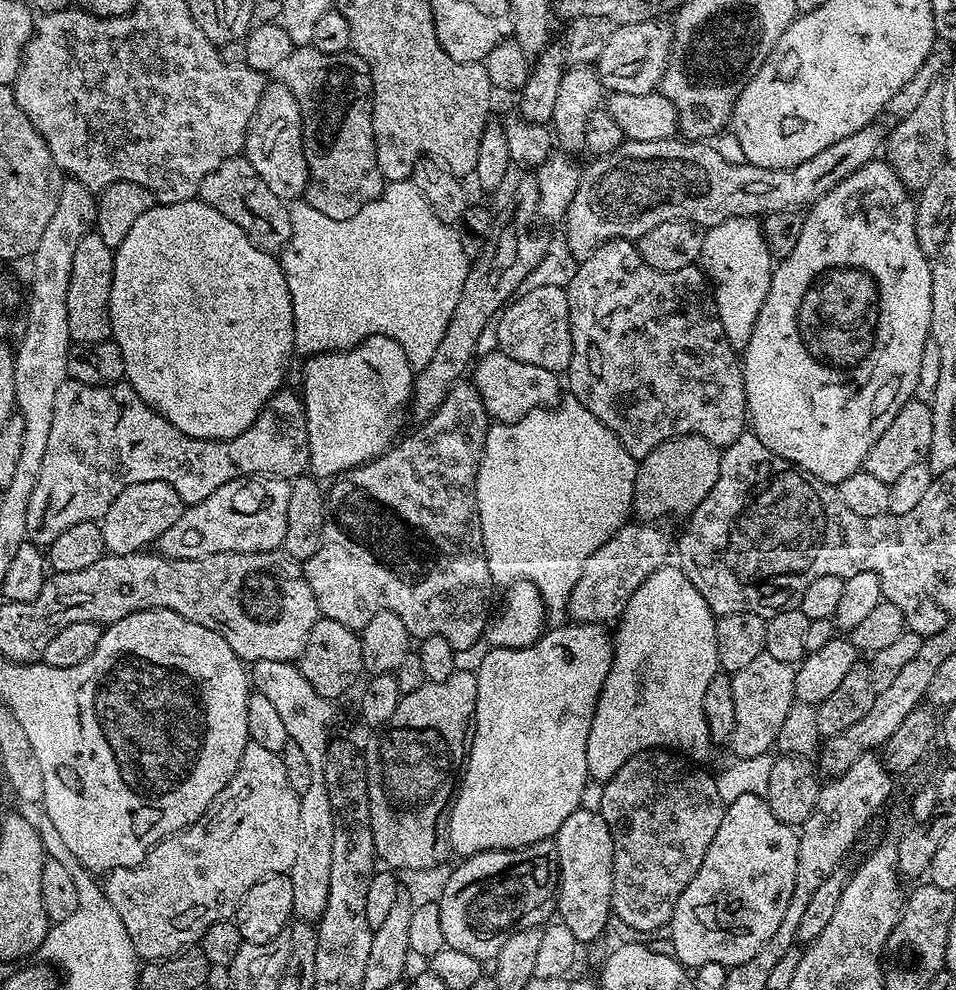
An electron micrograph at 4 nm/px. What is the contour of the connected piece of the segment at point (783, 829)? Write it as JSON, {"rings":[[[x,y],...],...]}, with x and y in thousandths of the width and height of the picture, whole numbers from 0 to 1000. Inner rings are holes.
{"rings":[[[780,801],[759,813],[755,834],[751,834],[751,842],[747,842],[747,851],[743,851],[743,859],[738,859],[738,867],[734,867],[734,876],[730,878],[730,883],[726,883],[726,891],[722,891],[718,899],[713,899],[713,907],[709,907],[709,915],[703,924],[701,942],[703,941],[704,959],[702,958],[702,961],[717,978],[727,980],[730,976],[738,976],[738,972],[751,972],[755,976],[767,978],[776,972],[785,972],[785,968],[789,968],[789,964],[793,964],[793,960],[797,960],[797,956],[805,952],[810,939],[814,939],[818,926],[822,923],[822,915],[826,915],[826,903],[831,903],[831,883],[835,879],[836,849],[834,837],[827,832],[810,826],[810,818],[805,818],[803,809],[798,804]]]}

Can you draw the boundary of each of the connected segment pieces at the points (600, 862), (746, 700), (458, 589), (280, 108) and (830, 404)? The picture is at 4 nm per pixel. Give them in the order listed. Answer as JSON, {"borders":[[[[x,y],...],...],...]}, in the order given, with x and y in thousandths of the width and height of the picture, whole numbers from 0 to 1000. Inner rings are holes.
{"borders":[[[[609,815],[603,817],[600,822],[596,822],[596,826],[592,826],[592,830],[588,830],[588,834],[583,838],[579,845],[582,858],[584,859],[584,871],[586,872],[586,896],[582,907],[582,921],[584,922],[585,932],[592,934],[600,943],[600,947],[608,955],[615,954],[618,949],[623,949],[632,941],[632,936],[636,933],[636,925],[641,924],[640,920],[640,896],[642,895],[642,846],[638,842],[638,834],[634,834],[634,826],[628,824],[627,819],[617,819]]],[[[799,658],[789,665],[789,669],[765,680],[765,685],[768,693],[768,737],[764,748],[766,764],[774,768],[806,761],[814,737],[818,737],[818,729],[822,729],[822,721],[826,721],[829,711],[834,710],[831,697],[833,675],[822,669],[814,669],[814,665],[805,665],[805,661]]],[[[479,386],[467,398],[462,410],[438,431],[401,461],[359,478],[348,488],[353,489],[342,494],[337,552],[333,560],[317,567],[316,573],[338,625],[380,636],[391,620],[411,618],[421,624],[428,642],[461,642],[473,655],[484,657],[503,649],[502,630],[509,633],[512,628],[506,624],[506,614],[517,614],[510,604],[513,572],[498,514],[498,480],[513,421],[498,389]]],[[[296,83],[281,84],[255,140],[255,161],[270,172],[270,180],[282,188],[282,196],[295,203],[315,201],[322,192],[322,165],[318,155],[318,124],[312,99]]],[[[921,160],[912,162],[906,168],[902,168],[902,172],[893,172],[893,176],[889,176],[889,180],[877,184],[877,188],[872,188],[872,192],[868,192],[859,202],[855,202],[853,206],[844,211],[841,227],[839,228],[839,236],[835,239],[835,248],[831,248],[831,254],[826,256],[826,261],[815,264],[815,266],[809,270],[805,293],[801,293],[801,305],[797,305],[797,313],[793,313],[793,325],[789,325],[789,337],[785,337],[785,345],[776,353],[778,393],[780,394],[780,402],[782,403],[782,424],[785,425],[786,435],[790,436],[791,441],[810,459],[814,459],[819,465],[826,467],[829,473],[843,475],[847,479],[851,479],[851,483],[856,483],[865,489],[878,491],[885,483],[889,483],[889,479],[901,476],[904,471],[906,459],[910,459],[910,451],[914,451],[914,446],[918,446],[918,442],[923,442],[923,437],[931,430],[935,418],[939,418],[939,414],[944,410],[948,410],[948,406],[959,399],[962,391],[962,387],[960,386],[960,373],[964,371],[964,354],[969,354],[969,345],[973,342],[974,296],[975,268],[972,260],[960,248],[960,236],[958,235],[958,204],[955,195],[941,183],[937,173],[935,173],[928,164]]]]}

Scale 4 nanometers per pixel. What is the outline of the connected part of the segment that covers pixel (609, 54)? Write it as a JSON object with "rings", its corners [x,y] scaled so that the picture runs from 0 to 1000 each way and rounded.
{"rings":[[[694,19],[663,22],[663,26],[650,24],[641,27],[638,42],[630,51],[627,61],[621,68],[628,77],[628,82],[637,94],[676,95],[687,92],[690,81],[703,58],[703,41],[705,33],[702,23]]]}

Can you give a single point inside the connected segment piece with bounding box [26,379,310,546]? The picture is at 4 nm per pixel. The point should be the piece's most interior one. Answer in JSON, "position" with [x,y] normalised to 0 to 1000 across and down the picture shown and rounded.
{"position":[108,442]}

